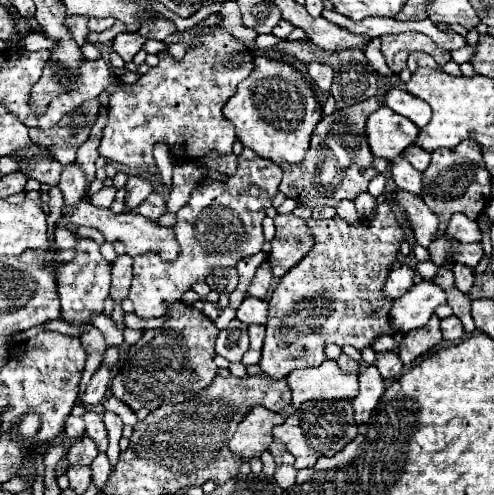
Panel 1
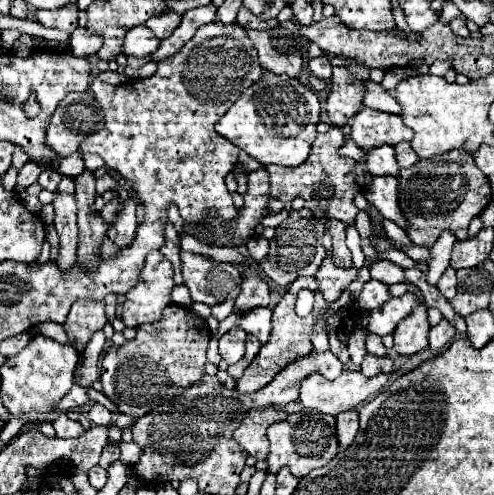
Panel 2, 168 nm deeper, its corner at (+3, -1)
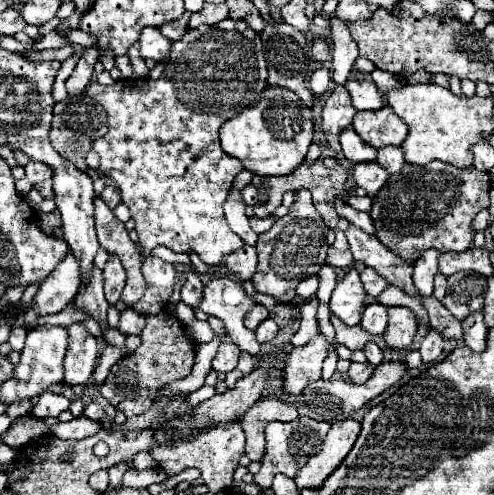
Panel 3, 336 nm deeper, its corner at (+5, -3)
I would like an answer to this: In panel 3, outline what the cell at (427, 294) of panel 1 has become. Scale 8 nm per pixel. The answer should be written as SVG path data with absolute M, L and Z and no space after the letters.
M379 303L367 305L361 317L361 327L371 335L383 335L383 329L387 327L387 307Z

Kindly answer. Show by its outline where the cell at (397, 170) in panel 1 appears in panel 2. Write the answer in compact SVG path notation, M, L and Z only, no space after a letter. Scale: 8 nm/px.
M383 145L383 147L377 147L373 151L367 151L365 169L371 175L375 175L375 177L381 177L381 175L395 175L395 177L399 177L399 169L401 167L397 165L393 147Z

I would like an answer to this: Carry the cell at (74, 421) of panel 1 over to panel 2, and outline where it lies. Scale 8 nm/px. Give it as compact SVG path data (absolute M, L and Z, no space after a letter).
M61 413L61 415L53 421L53 429L55 429L57 437L65 437L65 439L69 439L69 437L79 437L79 435L85 433L83 425L81 425L79 421L71 421L65 413Z

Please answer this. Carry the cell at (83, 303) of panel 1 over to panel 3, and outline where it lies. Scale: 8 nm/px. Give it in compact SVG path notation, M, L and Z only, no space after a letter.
M73 323L69 329L69 347L65 355L65 385L85 385L95 369L99 349L93 335L85 331L81 323Z

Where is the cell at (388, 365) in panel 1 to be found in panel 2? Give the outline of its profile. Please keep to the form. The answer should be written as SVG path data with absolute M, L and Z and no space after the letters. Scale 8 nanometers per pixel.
M365 355L363 363L361 363L361 373L365 377L375 377L375 375L389 375L393 371L393 359L385 357L377 357L377 355Z

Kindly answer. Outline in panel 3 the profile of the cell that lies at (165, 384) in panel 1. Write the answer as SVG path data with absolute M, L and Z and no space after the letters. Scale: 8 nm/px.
M165 311L147 317L147 325L141 331L141 339L143 341L137 351L115 363L111 367L109 377L101 385L101 395L115 409L127 413L127 417L145 413L155 403L157 389L161 389L163 385L177 379L185 379L191 373L195 357L195 343L187 339L183 325L175 317L169 317Z

